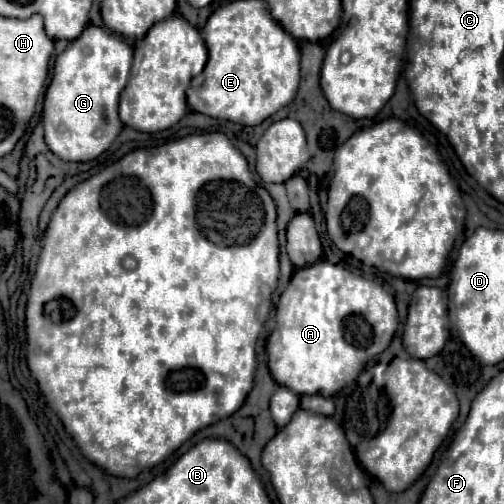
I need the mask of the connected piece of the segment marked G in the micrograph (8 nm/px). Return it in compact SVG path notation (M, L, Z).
M88 25L64 53L56 57L54 75L46 91L42 125L46 145L64 161L92 161L102 155L122 131L118 97L132 67L132 47L116 33Z

